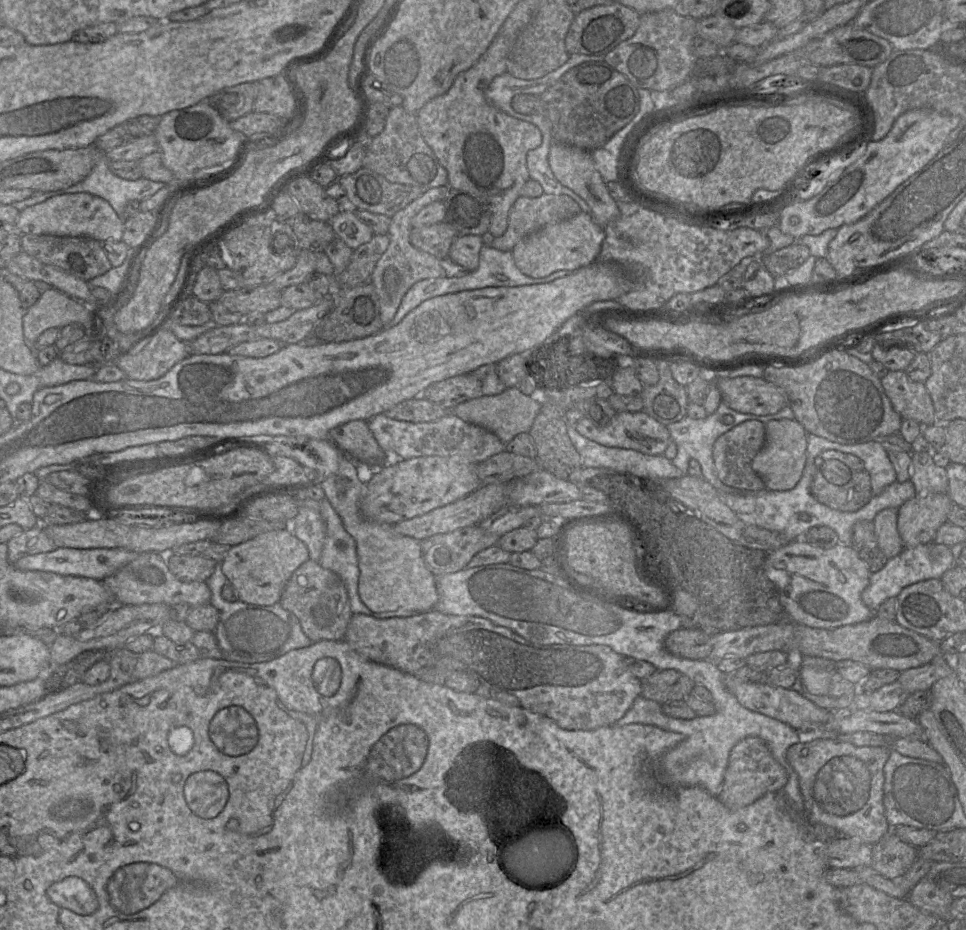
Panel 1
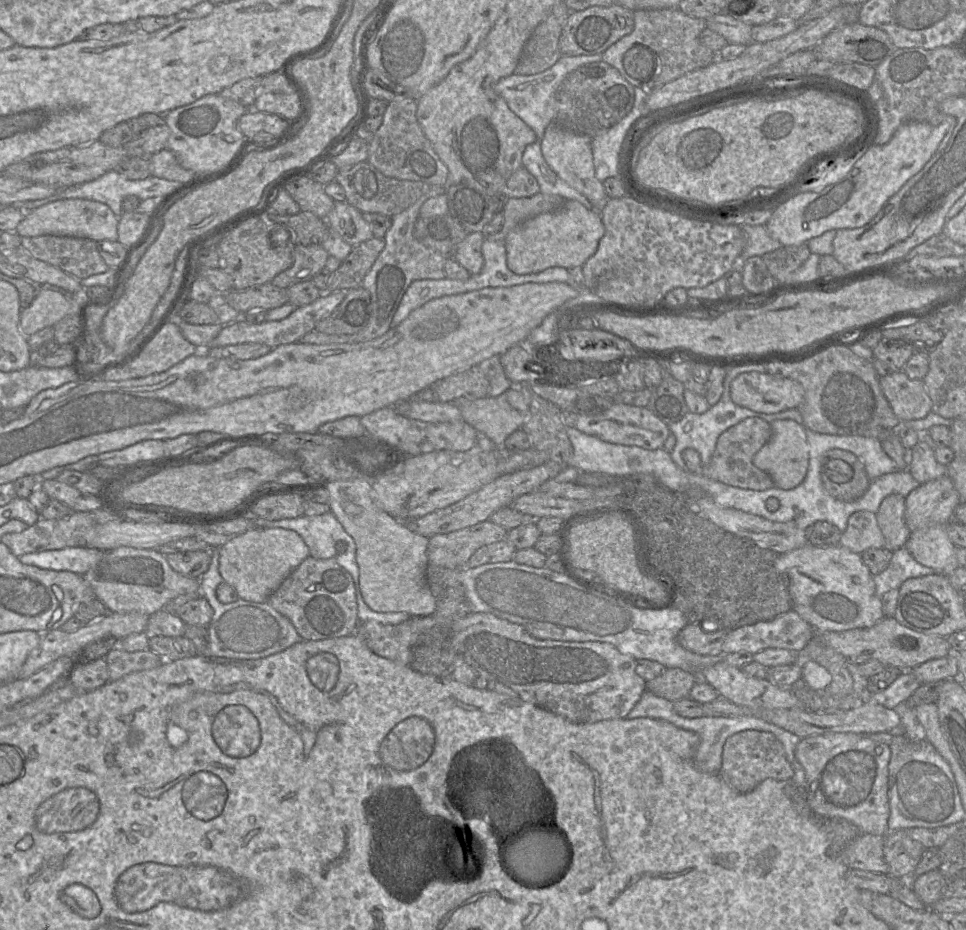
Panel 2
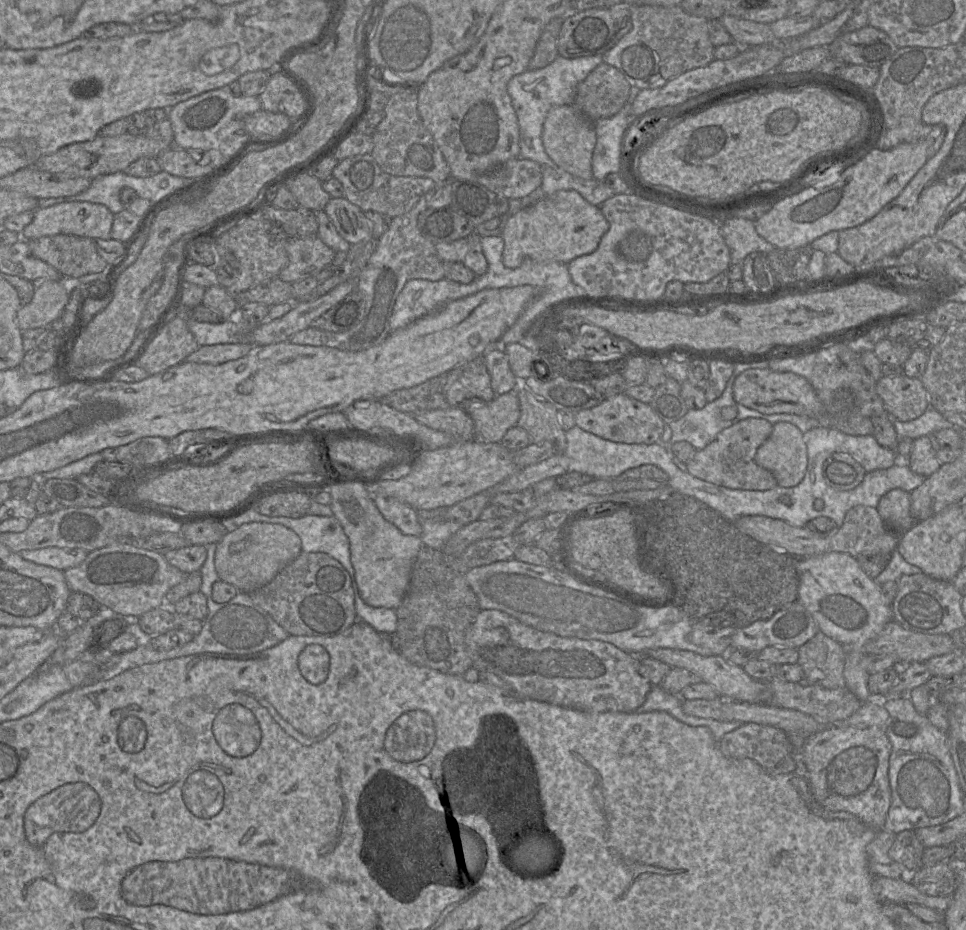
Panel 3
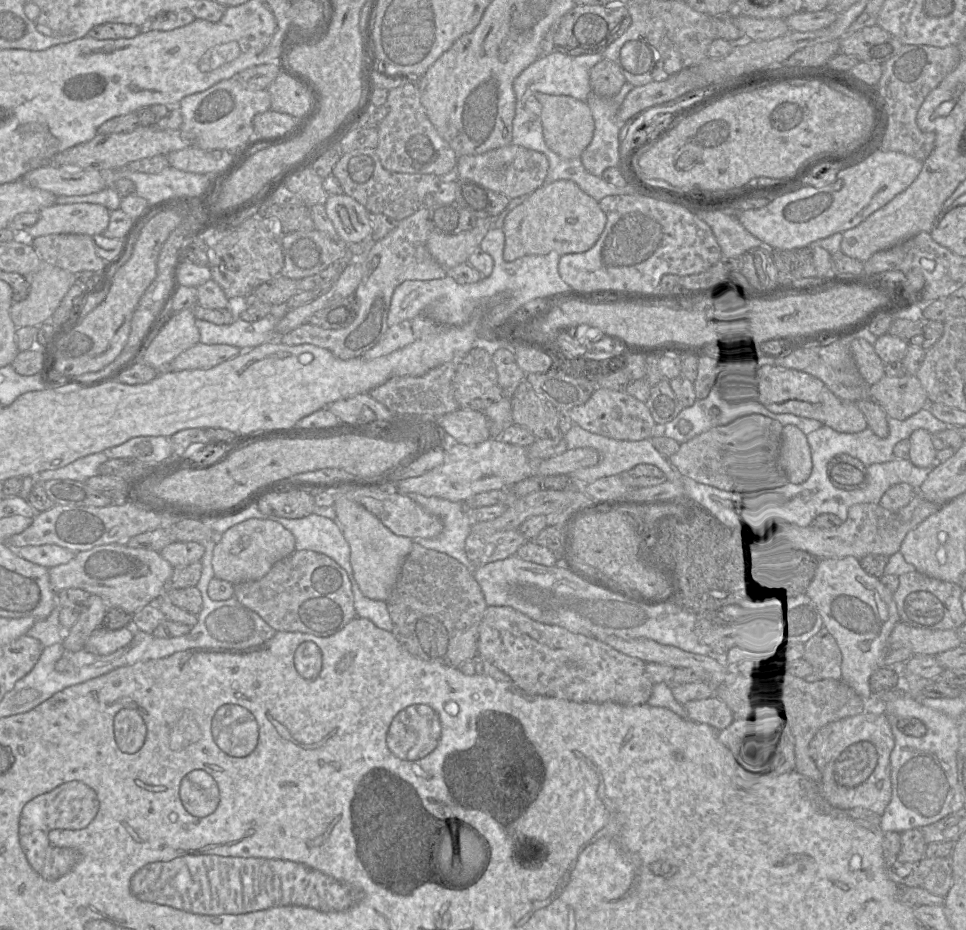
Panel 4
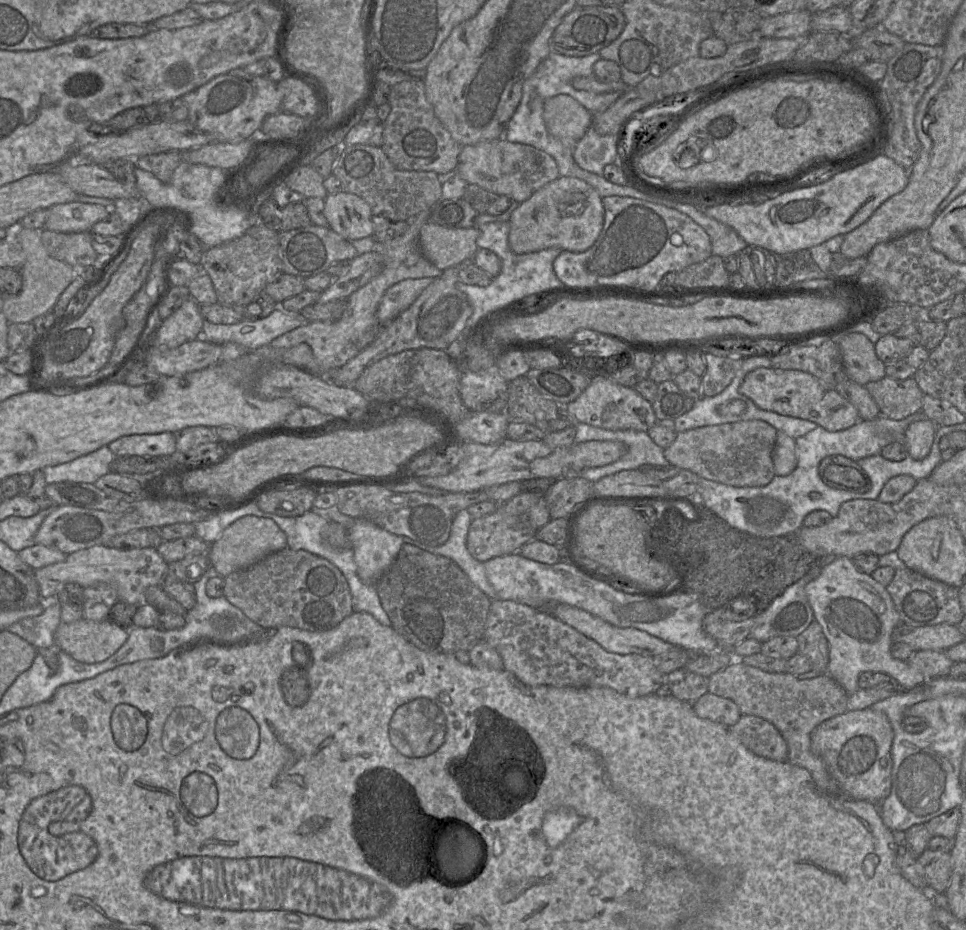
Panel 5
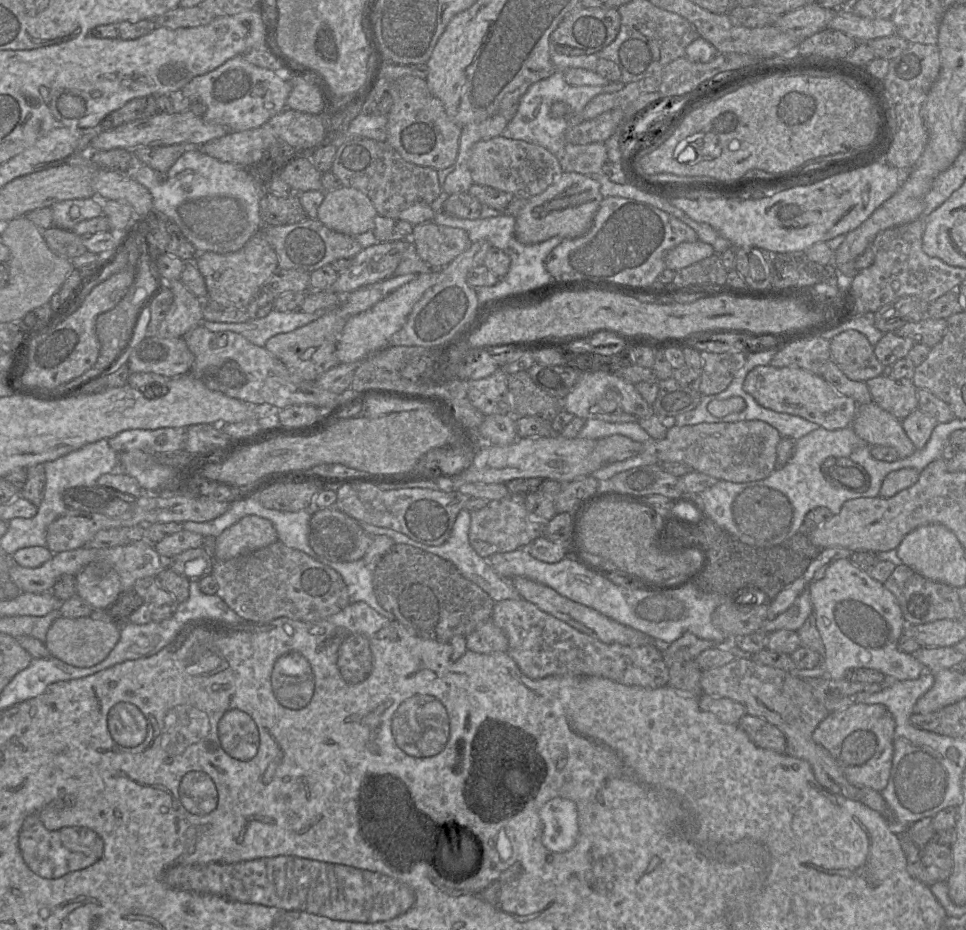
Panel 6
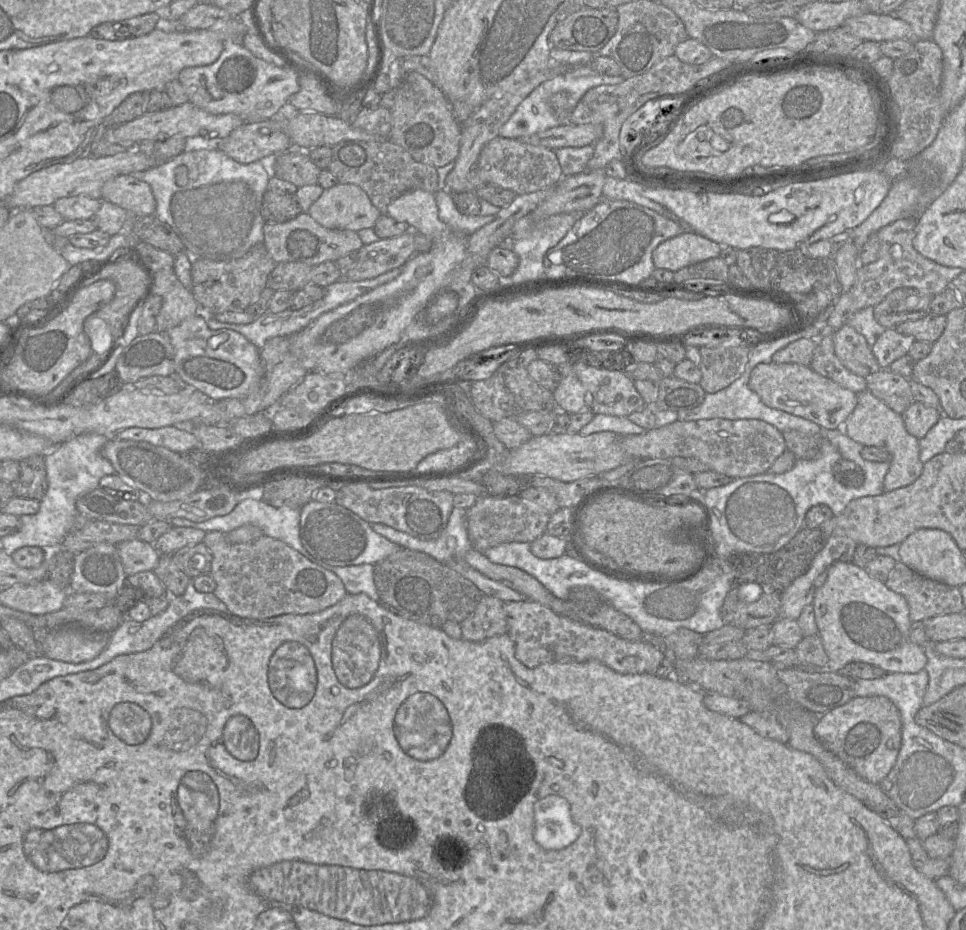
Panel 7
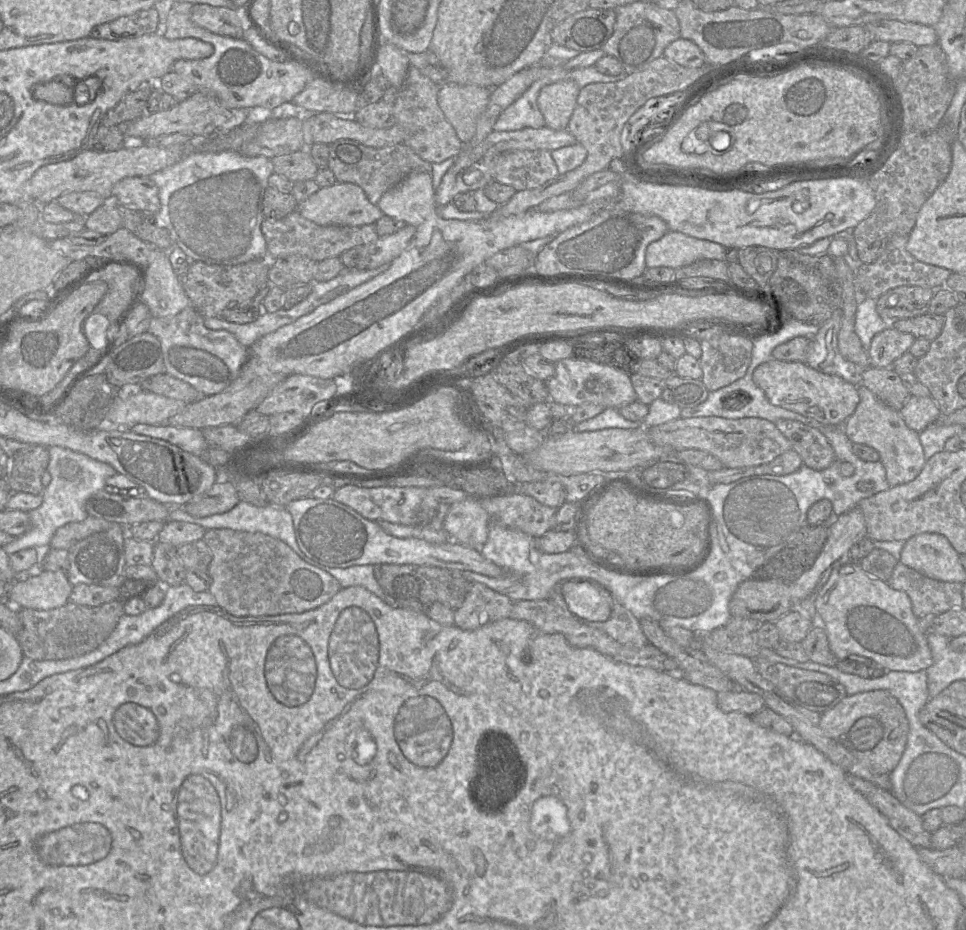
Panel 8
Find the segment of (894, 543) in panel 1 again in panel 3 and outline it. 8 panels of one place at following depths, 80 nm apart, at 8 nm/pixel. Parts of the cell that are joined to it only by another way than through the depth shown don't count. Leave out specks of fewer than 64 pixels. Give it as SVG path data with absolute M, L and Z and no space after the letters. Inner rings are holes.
M896 488L880 498L877 510L885 524L897 534L902 535L916 523L911 515L910 506L910 493Z

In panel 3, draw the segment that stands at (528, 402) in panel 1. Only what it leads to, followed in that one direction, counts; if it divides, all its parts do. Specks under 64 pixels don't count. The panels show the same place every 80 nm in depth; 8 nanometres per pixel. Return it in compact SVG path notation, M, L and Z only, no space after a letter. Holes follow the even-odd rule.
M516 391L497 395L490 402L473 404L463 409L474 422L474 439L490 443L500 443L507 430L515 426L520 417Z

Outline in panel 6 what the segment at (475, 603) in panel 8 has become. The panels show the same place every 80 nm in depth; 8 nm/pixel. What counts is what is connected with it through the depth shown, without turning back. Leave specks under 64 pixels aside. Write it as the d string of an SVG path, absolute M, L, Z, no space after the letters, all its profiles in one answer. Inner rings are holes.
M491 619L484 621L466 636L465 640L467 650L480 654L507 652L508 650L508 639L505 633Z

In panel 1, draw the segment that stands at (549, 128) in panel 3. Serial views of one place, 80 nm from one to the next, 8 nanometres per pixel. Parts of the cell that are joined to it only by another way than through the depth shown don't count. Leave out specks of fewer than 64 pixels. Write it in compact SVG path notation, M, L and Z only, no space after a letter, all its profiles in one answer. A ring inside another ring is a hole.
M553 142L549 150L548 162L555 178L586 202L590 208L591 216L598 225L605 227L618 218L620 212L617 201L609 194L607 185L595 168L588 151L574 146Z

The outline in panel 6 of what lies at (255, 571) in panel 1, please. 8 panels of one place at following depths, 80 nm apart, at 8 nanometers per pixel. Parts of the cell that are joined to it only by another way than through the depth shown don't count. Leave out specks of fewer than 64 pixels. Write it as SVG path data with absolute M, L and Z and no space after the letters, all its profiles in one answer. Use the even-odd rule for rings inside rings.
M256 515L241 518L216 538L214 559L230 560L278 541L271 521Z

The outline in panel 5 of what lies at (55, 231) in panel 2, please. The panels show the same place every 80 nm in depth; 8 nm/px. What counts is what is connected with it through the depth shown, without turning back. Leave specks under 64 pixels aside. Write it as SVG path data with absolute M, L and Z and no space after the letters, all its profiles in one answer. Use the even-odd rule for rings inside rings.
M79 201L56 204L48 208L47 211L48 216L44 229L56 232L89 232L95 223L110 214L109 209L103 205Z

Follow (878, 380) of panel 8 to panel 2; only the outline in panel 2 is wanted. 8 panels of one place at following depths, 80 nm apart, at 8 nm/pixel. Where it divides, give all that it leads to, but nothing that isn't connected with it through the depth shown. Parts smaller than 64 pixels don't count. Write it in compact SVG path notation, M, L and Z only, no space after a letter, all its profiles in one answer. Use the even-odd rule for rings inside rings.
M901 370L879 377L883 394L901 421L922 419L932 411L923 380L912 380Z

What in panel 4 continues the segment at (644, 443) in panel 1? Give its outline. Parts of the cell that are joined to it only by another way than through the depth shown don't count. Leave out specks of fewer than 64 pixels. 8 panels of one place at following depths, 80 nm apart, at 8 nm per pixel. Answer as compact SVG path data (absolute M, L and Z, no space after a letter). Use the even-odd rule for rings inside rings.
M596 387L591 397L582 405L569 410L572 421L583 429L616 440L638 441L656 436L657 423L646 403L626 391Z

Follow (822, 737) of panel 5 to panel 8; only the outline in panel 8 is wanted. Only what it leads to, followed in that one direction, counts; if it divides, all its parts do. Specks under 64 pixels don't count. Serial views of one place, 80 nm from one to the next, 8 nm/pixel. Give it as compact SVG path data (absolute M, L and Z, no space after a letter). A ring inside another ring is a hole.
M887 690L847 695L820 716L824 734L842 744L874 774L890 774L906 748L909 722L904 708Z

